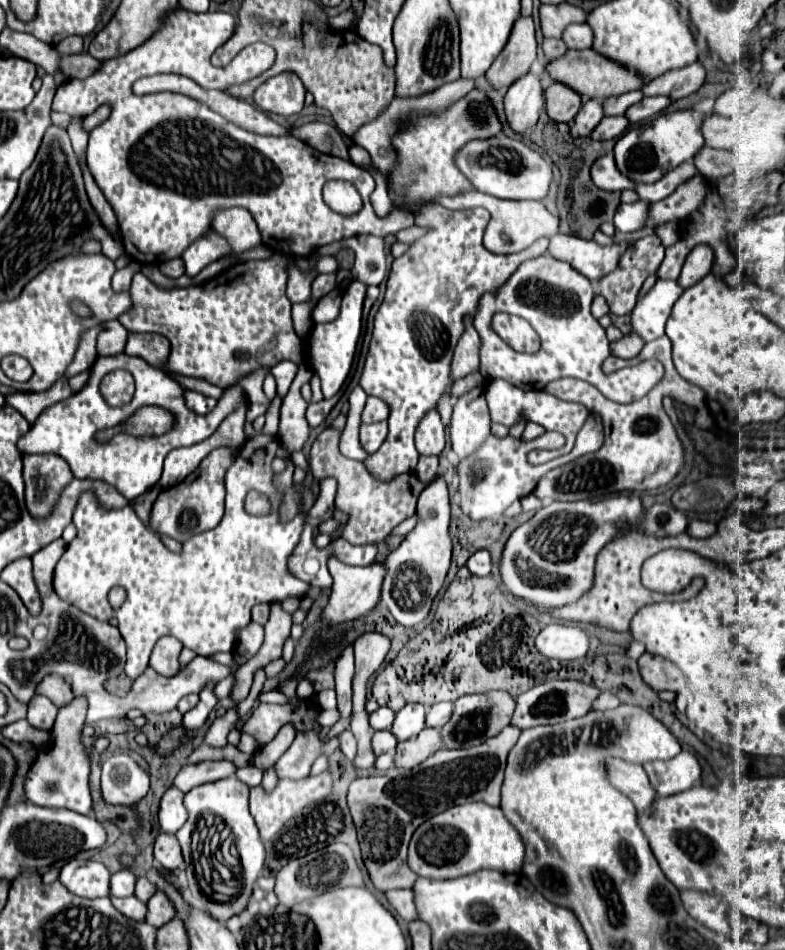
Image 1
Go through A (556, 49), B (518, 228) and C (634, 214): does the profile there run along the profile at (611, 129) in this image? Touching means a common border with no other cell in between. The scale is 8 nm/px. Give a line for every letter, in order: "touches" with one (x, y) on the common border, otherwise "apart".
A: apart
B: apart
C: apart

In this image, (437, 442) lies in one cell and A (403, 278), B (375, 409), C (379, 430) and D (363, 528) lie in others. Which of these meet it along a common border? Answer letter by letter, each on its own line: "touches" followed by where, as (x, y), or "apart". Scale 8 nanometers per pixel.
A: touches (416, 430)
B: apart
C: apart
D: apart

